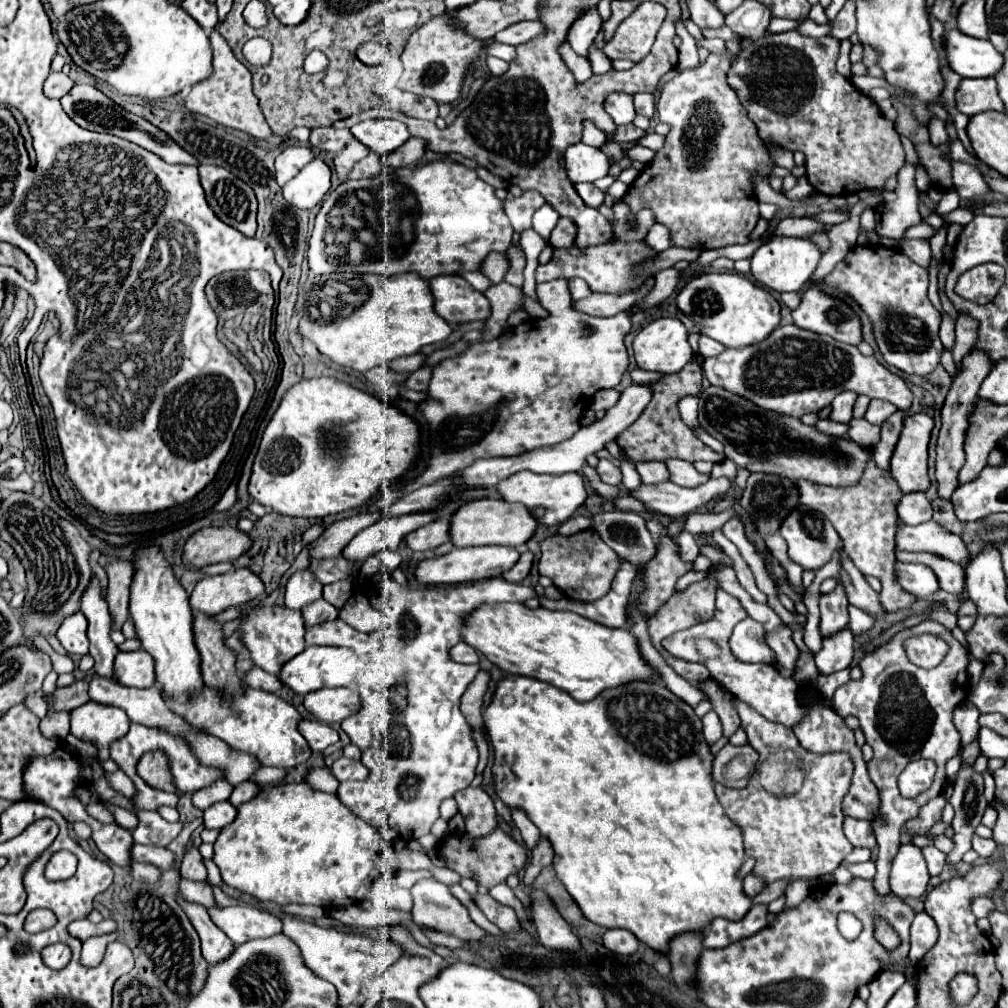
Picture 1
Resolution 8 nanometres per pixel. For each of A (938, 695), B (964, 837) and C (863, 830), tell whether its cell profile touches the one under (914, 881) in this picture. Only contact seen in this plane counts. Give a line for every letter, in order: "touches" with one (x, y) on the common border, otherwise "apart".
A: touches (890, 870)
B: apart
C: apart

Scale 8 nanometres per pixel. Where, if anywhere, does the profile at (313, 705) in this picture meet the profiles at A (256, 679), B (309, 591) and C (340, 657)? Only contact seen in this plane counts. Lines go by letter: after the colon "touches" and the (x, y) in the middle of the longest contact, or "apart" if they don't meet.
A: apart
B: apart
C: touches (324, 688)

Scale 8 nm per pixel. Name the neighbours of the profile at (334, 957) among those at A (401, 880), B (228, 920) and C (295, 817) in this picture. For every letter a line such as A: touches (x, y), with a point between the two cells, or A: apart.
A: apart
B: touches (269, 914)
C: touches (271, 900)

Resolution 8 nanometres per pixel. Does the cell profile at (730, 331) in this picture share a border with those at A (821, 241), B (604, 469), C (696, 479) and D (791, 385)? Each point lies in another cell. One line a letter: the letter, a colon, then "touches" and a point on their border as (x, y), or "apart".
A: apart
B: apart
C: apart
D: touches (756, 342)

